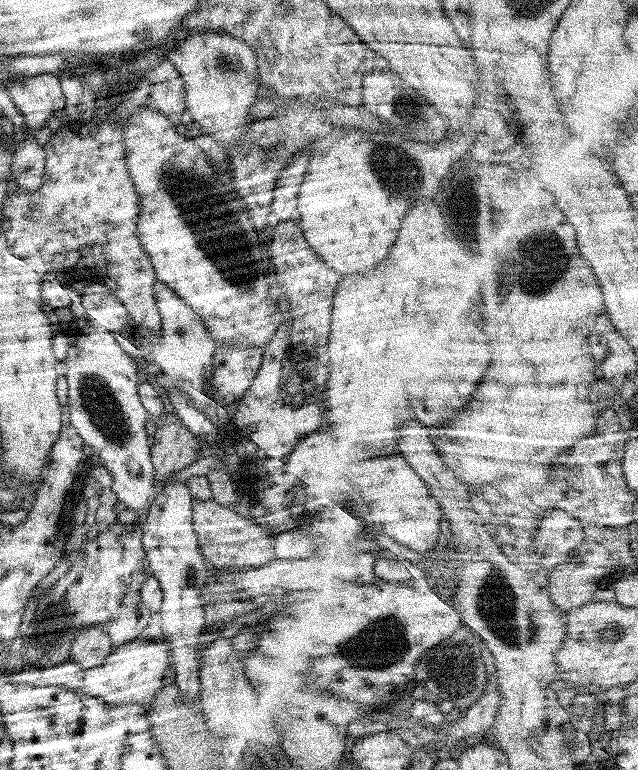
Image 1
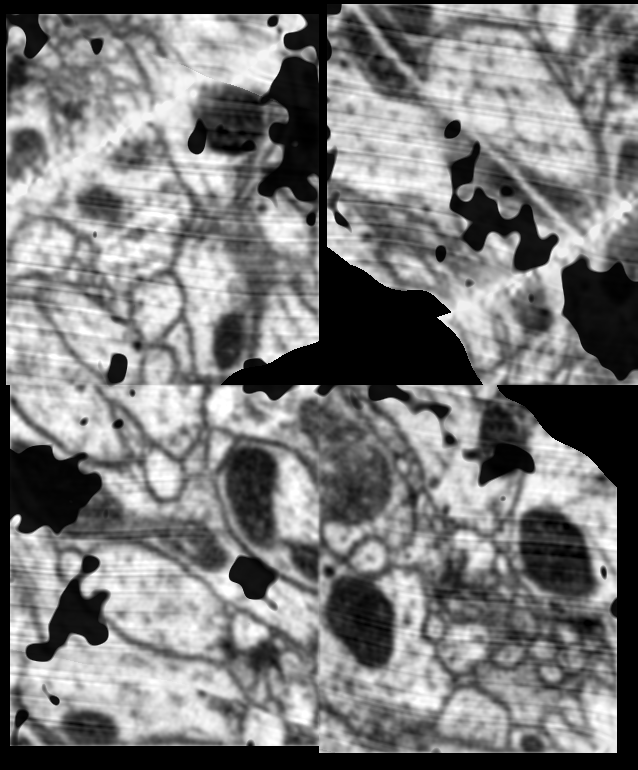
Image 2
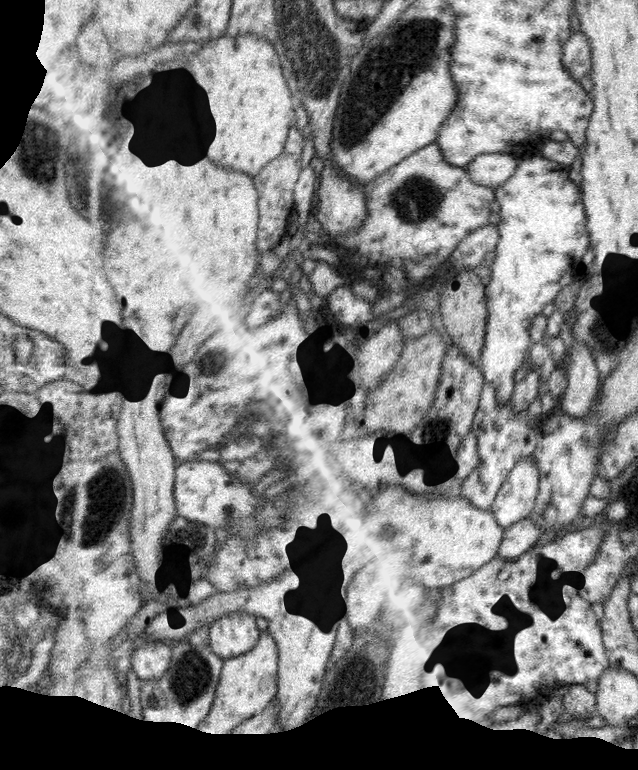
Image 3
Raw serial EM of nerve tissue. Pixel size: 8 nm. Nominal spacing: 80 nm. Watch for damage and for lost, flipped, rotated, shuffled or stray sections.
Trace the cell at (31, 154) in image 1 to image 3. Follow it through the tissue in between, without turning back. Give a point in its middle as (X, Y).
(577, 57)

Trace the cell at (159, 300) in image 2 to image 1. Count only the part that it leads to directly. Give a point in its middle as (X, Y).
(384, 754)

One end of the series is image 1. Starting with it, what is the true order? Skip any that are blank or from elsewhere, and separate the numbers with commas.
1, 3, 2

